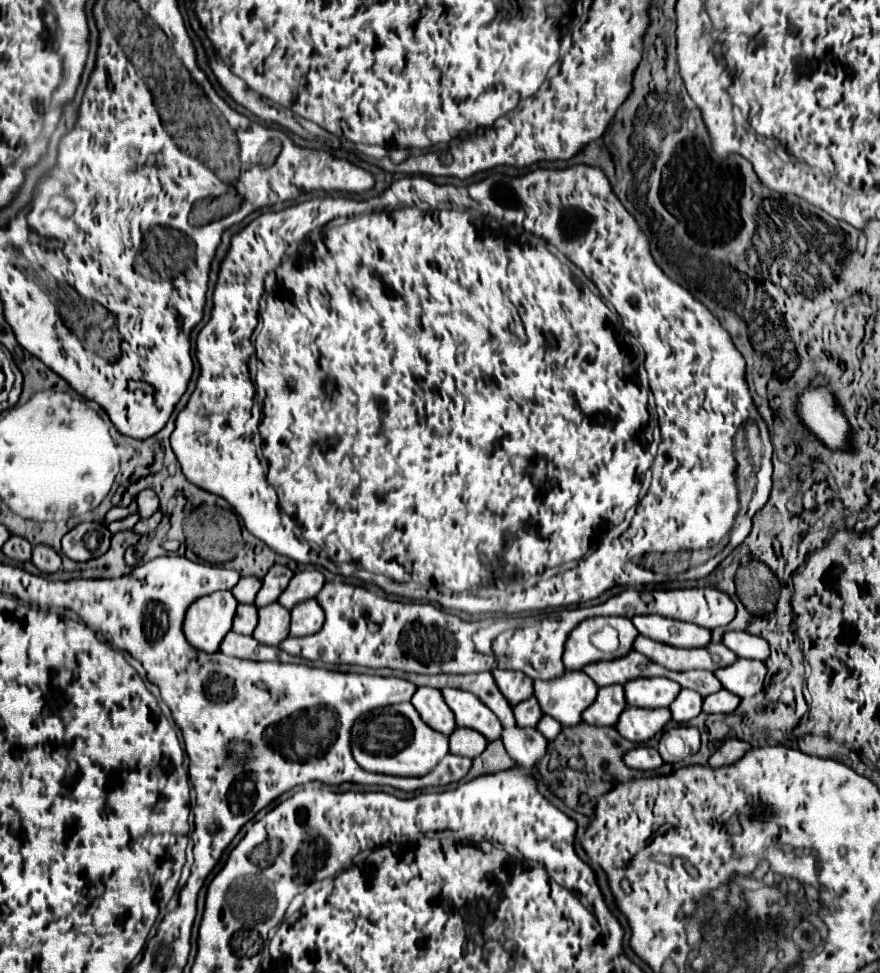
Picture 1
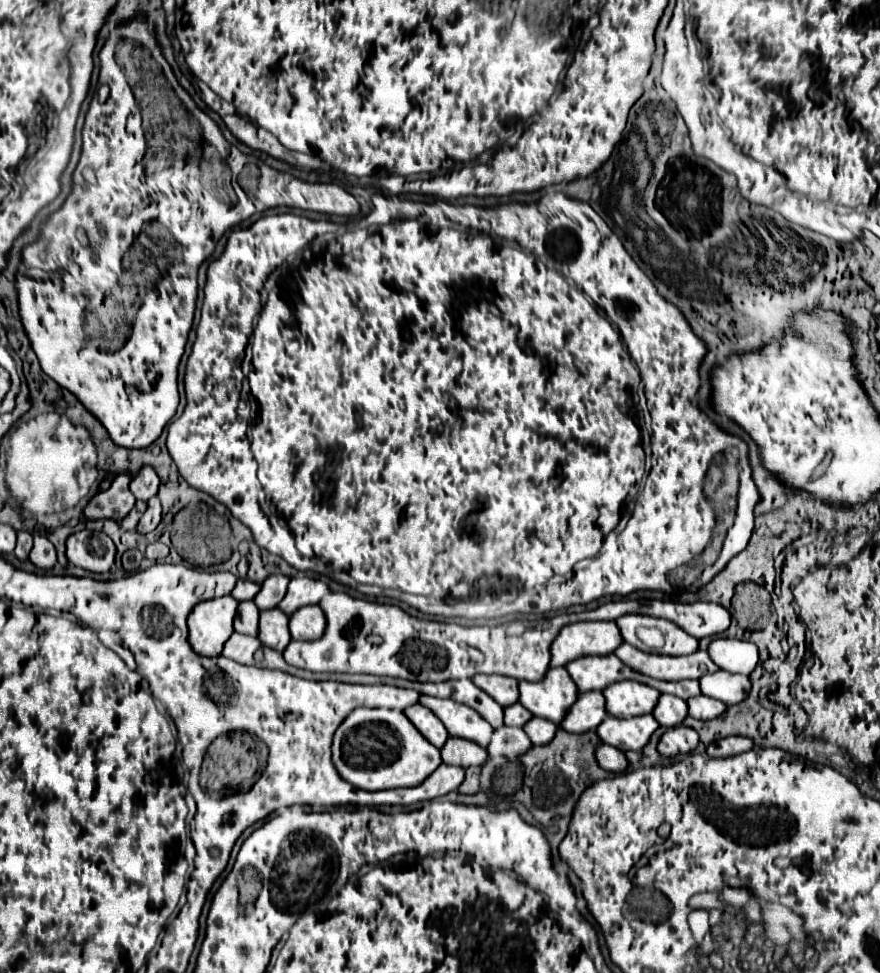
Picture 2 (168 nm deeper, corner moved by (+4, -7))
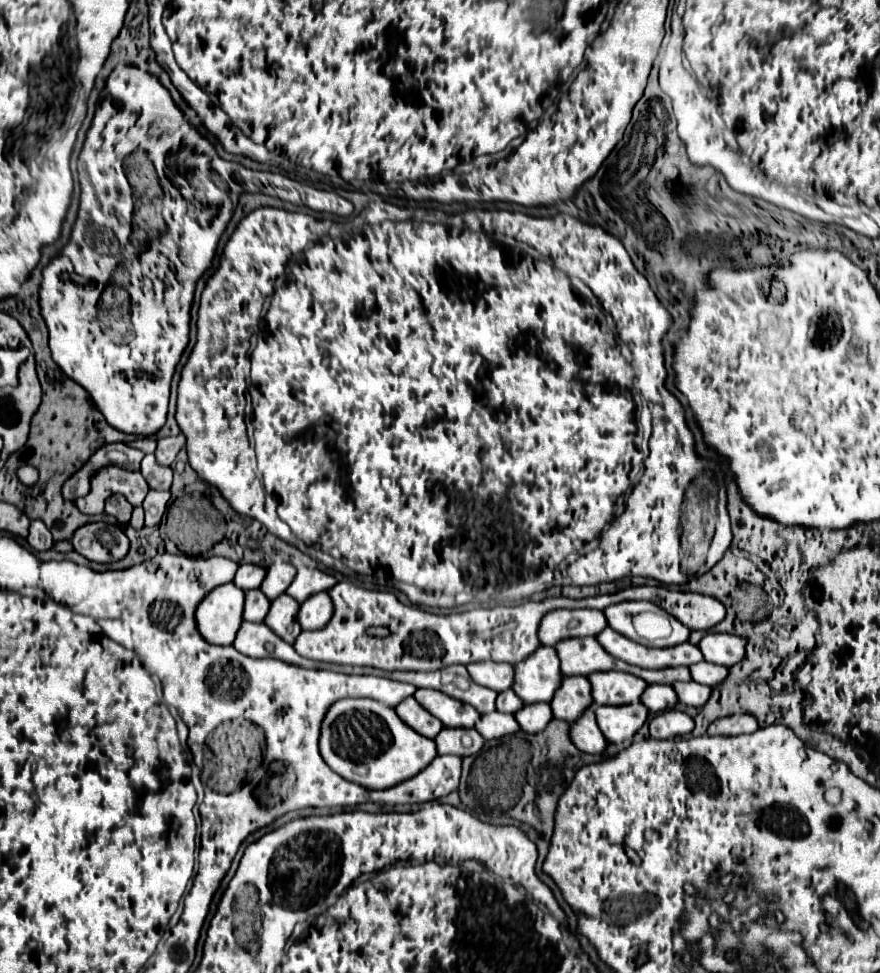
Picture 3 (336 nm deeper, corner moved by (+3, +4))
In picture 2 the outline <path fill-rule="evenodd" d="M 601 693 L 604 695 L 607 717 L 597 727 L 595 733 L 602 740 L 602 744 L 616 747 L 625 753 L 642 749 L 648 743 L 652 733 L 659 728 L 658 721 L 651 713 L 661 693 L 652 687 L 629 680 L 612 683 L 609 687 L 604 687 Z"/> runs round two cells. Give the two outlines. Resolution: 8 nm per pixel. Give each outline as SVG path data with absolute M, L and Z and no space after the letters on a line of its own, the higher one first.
M629 680L612 683L601 693L605 699L606 714L619 718L651 714L661 695L652 687Z
M651 714L630 718L607 715L595 733L602 740L602 744L616 747L616 749L628 753L628 751L642 749L648 743L652 733L658 728L659 723Z

